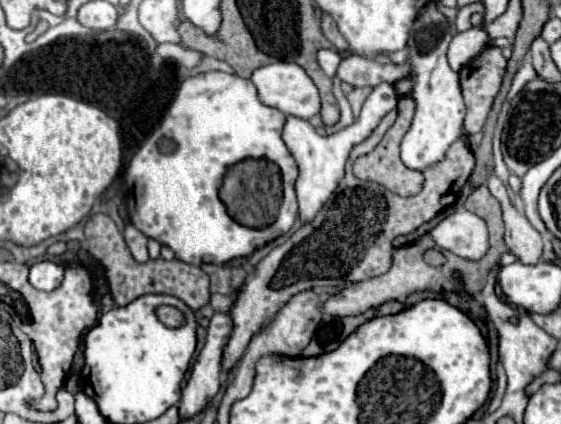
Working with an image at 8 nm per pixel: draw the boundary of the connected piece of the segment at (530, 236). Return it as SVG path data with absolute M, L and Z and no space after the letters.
M490 175L486 181L490 193L498 199L504 215L504 243L506 247L522 261L528 265L534 265L540 261L542 255L542 237L536 229L532 229L530 221L518 213L518 209L510 203L506 185L496 177Z

